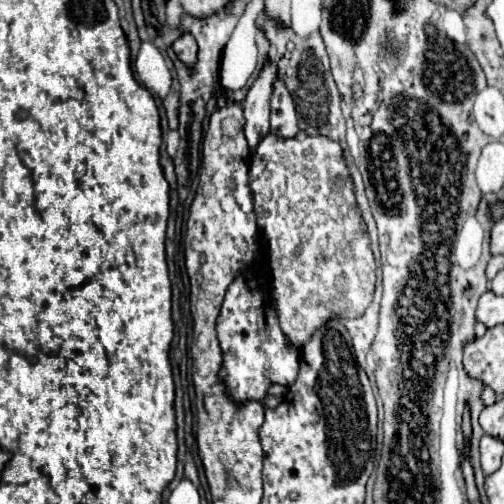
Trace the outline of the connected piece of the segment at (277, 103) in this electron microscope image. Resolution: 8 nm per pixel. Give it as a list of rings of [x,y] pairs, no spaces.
[[[275,80],[271,96],[271,132],[283,138],[297,136],[297,114],[291,94],[287,92],[283,80]]]

